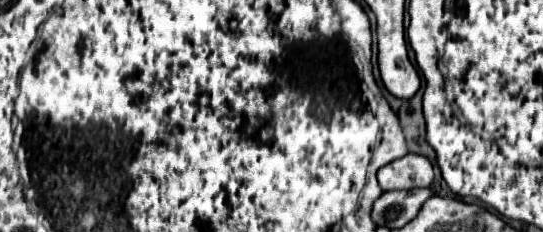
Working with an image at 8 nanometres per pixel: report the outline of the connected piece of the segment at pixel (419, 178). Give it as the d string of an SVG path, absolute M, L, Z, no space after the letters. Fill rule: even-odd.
M407 154L391 164L383 166L377 174L381 188L387 190L411 190L427 188L433 182L433 166L425 156Z

